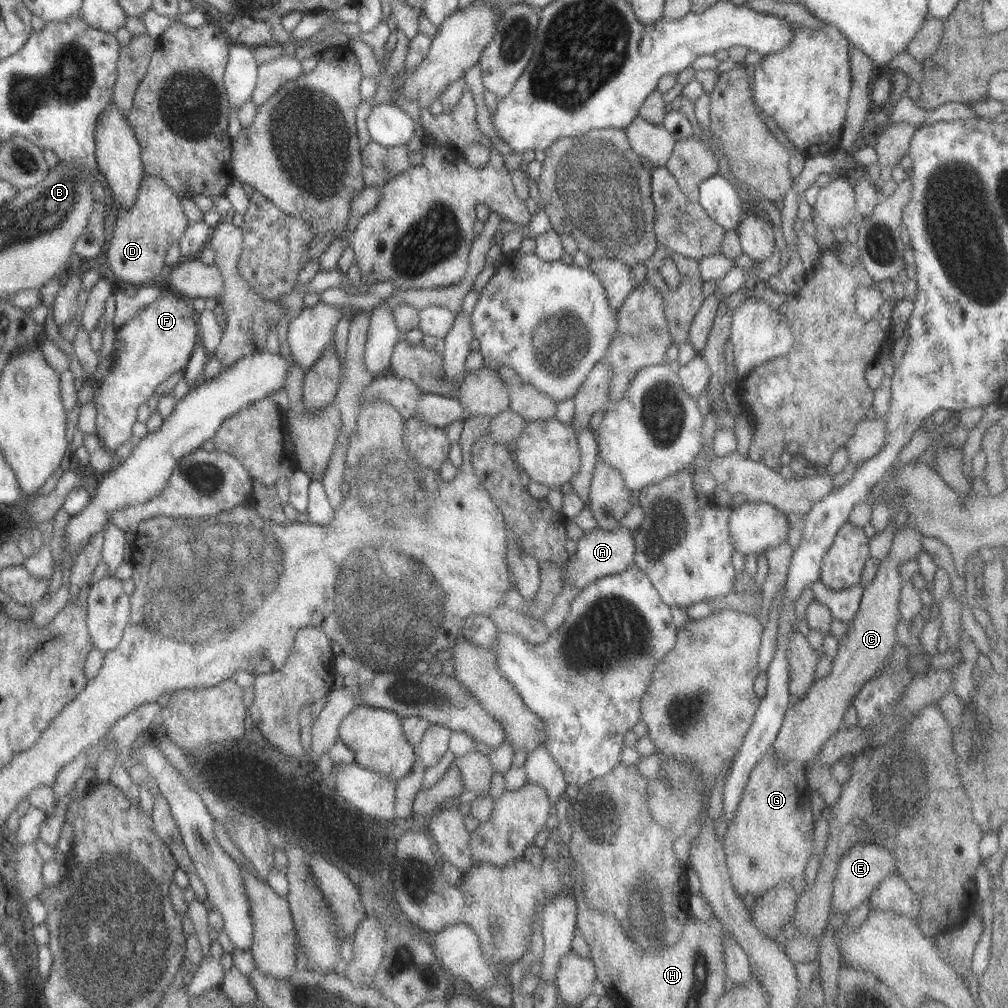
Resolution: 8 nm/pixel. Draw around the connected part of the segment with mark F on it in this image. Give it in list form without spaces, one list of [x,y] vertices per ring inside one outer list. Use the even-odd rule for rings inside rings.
[[[163,292],[115,327],[111,368],[108,375],[96,380],[92,397],[96,412],[95,436],[108,452],[125,450],[125,445],[132,440],[131,426],[136,421],[137,408],[146,404],[158,384],[184,369],[199,340],[194,314],[188,301],[174,292]]]

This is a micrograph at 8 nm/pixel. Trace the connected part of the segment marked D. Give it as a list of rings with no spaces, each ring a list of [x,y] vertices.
[[[144,175],[141,179],[136,199],[131,208],[117,208],[113,237],[107,244],[105,258],[109,270],[123,282],[149,284],[164,266],[165,250],[180,239],[181,233],[189,222],[176,195],[162,180]]]

